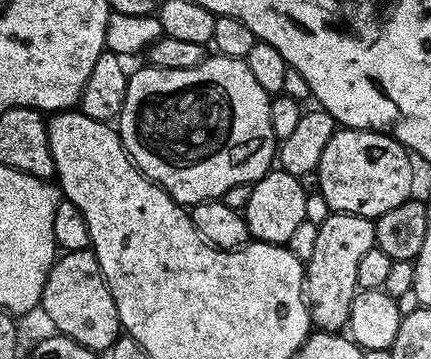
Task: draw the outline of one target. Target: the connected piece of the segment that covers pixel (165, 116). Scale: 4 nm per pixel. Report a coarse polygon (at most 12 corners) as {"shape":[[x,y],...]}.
{"shape":[[246,59],[129,72],[116,130],[179,205],[276,163]]}

